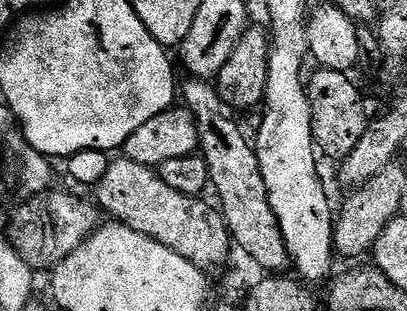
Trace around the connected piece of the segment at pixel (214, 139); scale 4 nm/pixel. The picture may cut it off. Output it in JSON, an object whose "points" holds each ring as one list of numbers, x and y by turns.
{"points":[[187,78,186,83,181,84,180,97,184,100,186,109,192,112,197,121,199,150,202,158,208,165,210,181,217,186,222,196,222,209,220,210,223,219,230,231,231,240,259,262,268,273,280,273,287,267,289,268,290,255,287,253,287,246,284,245,284,237,280,232,279,221,272,212,271,203,268,201,267,185,264,184,264,177,260,171,259,159,255,146,246,139,239,125,227,113,227,105,220,98,217,86,211,80]]}

